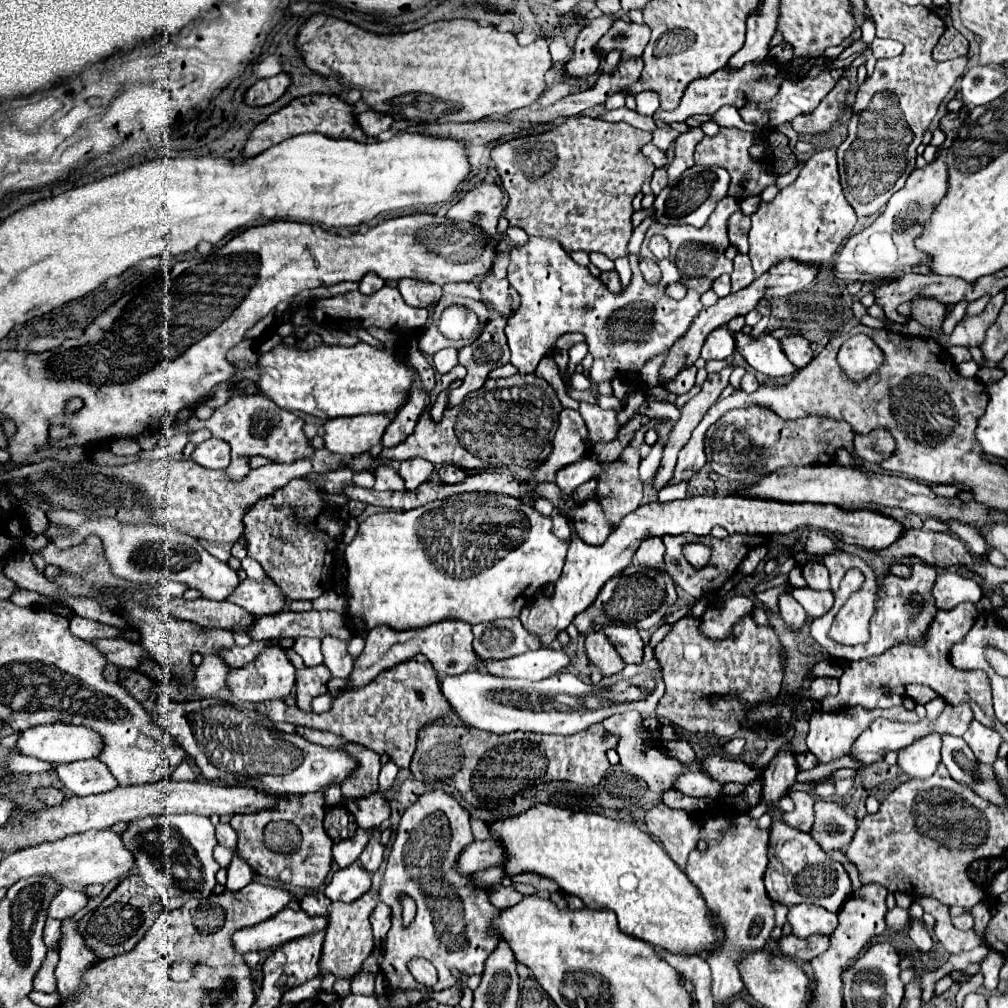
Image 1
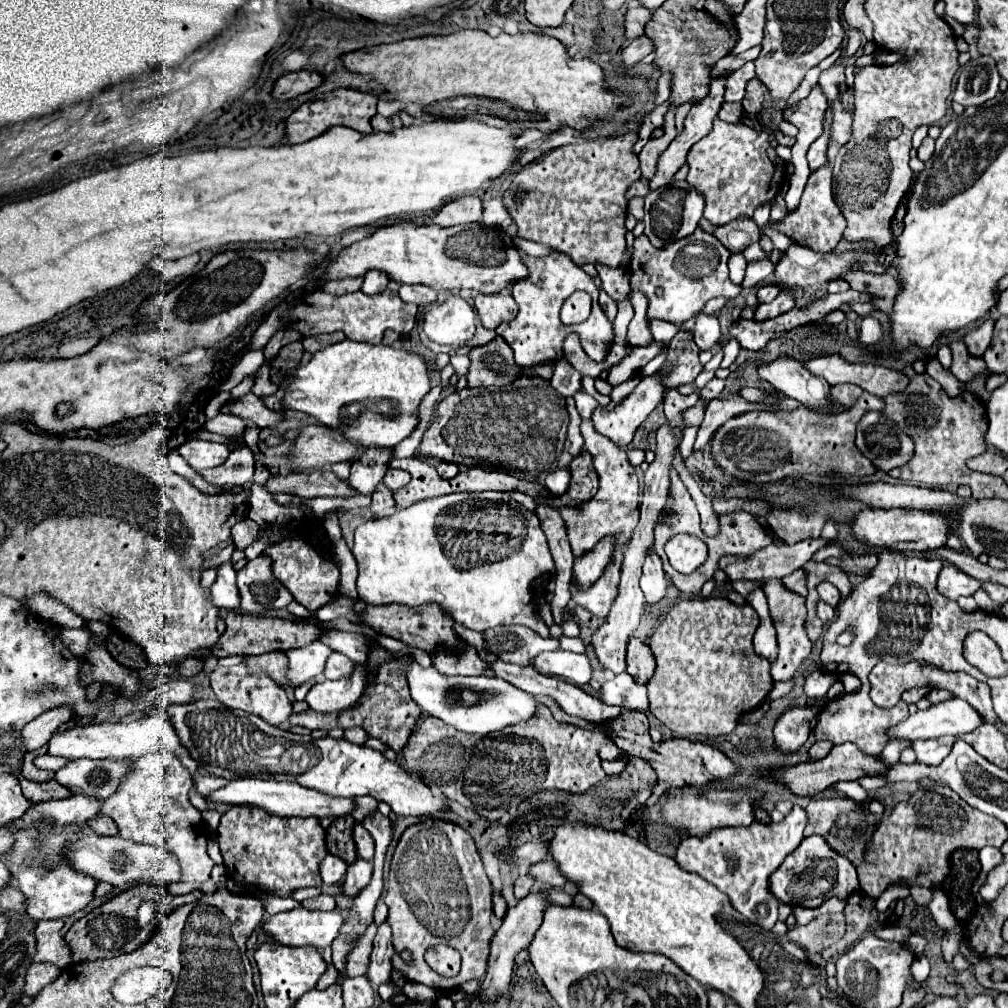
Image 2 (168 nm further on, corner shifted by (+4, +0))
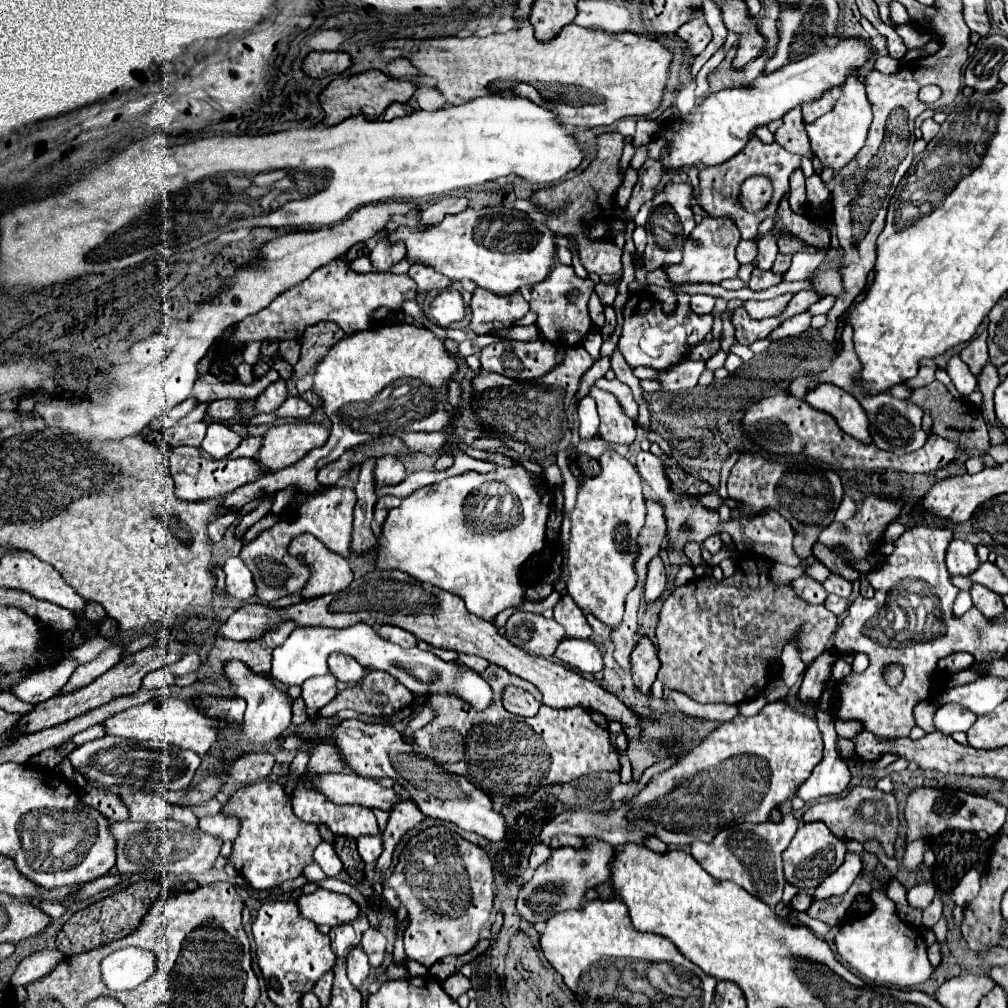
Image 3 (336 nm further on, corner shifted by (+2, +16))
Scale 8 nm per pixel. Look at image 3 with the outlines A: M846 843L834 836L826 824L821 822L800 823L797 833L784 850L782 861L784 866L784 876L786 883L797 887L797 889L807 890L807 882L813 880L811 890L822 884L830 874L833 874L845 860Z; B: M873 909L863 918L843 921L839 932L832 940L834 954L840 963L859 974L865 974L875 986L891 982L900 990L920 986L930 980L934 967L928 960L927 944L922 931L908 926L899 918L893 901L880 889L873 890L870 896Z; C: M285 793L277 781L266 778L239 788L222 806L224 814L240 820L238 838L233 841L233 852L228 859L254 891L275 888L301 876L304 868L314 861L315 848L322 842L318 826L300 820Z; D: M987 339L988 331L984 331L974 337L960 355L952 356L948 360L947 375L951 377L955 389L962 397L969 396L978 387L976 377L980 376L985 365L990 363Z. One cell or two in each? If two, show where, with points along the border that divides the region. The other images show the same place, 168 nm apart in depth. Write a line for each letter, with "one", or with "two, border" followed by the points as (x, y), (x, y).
A: one
B: one
C: one
D: two, border (960, 355), (959, 358), (975, 377)

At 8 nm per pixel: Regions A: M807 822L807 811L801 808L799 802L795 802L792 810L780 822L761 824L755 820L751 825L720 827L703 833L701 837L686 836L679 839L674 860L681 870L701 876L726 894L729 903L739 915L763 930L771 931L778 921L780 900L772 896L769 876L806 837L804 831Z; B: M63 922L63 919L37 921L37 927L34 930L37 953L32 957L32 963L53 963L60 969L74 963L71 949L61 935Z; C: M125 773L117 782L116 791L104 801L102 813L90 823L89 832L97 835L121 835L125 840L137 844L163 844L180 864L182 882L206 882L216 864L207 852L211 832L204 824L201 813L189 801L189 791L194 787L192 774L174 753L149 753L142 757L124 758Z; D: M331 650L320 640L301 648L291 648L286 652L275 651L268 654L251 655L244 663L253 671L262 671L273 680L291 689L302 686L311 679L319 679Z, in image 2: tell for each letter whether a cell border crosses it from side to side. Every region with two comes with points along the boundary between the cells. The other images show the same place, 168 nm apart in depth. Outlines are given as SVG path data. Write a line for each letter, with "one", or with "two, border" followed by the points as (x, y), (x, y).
A: one
B: one
C: two, border (101, 813), (107, 815), (114, 822), (118, 834)
D: two, border (285, 653), (288, 662), (288, 682), (285, 684)

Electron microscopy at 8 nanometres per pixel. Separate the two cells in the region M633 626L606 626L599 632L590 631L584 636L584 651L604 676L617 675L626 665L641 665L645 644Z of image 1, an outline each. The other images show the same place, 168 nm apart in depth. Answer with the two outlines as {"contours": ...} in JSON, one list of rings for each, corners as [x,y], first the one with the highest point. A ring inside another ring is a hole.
{"contours":[[[[618,626],[604,628],[606,636],[617,649],[619,656],[626,665],[641,665],[645,644],[633,626]]],[[[604,629],[599,632],[590,631],[583,640],[585,640],[585,648],[587,648],[584,655],[589,658],[592,665],[601,670],[600,672],[605,677],[617,675],[625,669],[625,662],[619,656],[611,639],[606,636]]]]}

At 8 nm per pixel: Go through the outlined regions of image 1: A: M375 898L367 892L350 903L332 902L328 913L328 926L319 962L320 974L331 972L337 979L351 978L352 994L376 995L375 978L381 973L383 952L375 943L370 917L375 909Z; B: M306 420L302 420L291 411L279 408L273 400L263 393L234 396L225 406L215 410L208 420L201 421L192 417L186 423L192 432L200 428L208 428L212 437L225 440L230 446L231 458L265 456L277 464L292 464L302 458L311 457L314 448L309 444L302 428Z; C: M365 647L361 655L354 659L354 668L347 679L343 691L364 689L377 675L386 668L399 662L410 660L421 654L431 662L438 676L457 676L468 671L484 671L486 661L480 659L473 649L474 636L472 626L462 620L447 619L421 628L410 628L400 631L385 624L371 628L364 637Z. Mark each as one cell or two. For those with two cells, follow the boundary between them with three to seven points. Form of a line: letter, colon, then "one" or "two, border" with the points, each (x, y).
A: two, border (377, 947), (364, 959), (360, 970), (352, 979)
B: one
C: one

